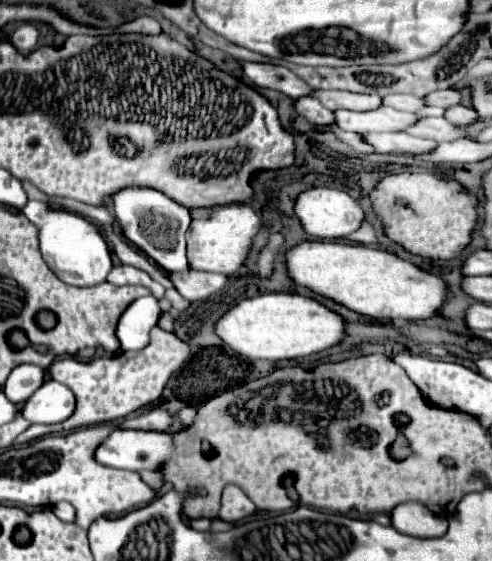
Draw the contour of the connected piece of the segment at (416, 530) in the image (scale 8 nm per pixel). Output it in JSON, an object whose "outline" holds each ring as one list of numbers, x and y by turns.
{"outline":[[405,501,393,507,391,523,397,531,413,537,443,537,447,533,447,519,431,513,419,501]]}

